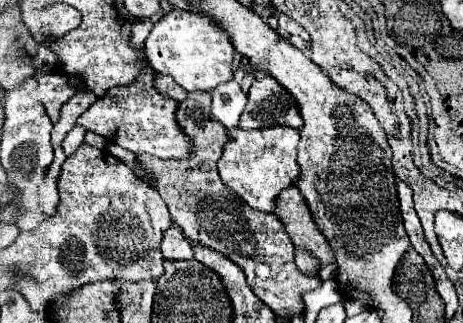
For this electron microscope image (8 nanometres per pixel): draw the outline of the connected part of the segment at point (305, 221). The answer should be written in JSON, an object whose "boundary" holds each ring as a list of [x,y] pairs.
{"boundary":[[[295,186],[285,188],[279,194],[279,200],[275,200],[273,214],[283,222],[285,230],[291,236],[295,246],[307,248],[311,252],[311,256],[317,256],[321,266],[327,266],[333,262],[333,252],[327,246],[325,236],[315,226],[303,196],[299,196],[299,194],[301,192]]]}

